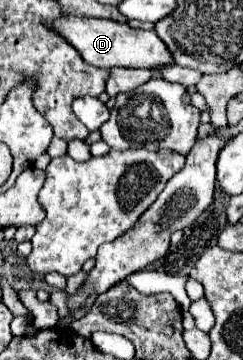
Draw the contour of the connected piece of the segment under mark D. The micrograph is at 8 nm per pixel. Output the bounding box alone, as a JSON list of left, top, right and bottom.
[51,16,173,70]

